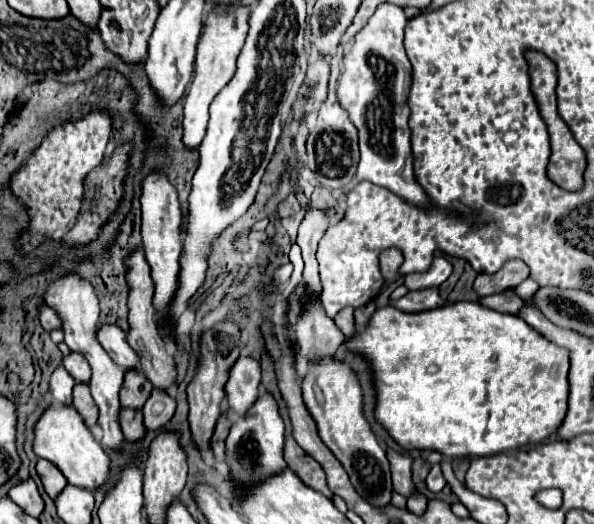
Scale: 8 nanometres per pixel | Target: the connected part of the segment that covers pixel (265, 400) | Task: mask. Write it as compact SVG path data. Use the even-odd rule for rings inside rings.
M260 391L254 405L244 415L240 415L230 427L226 439L226 465L230 477L234 481L240 481L240 485L252 485L262 481L264 477L282 471L282 467L286 467L286 461L282 457L282 445L284 445L284 421L278 413L276 399L268 391Z

